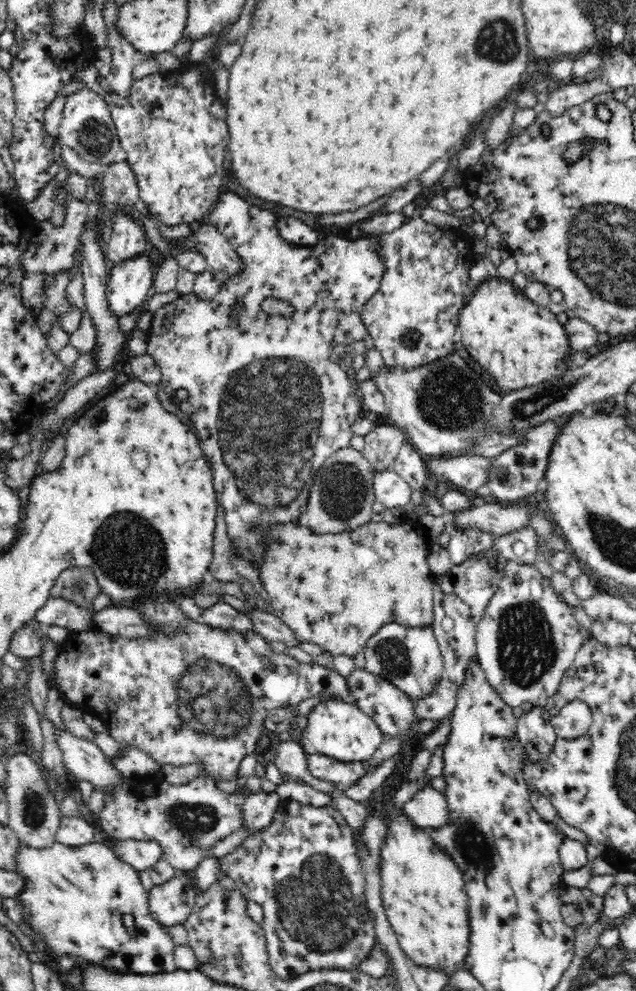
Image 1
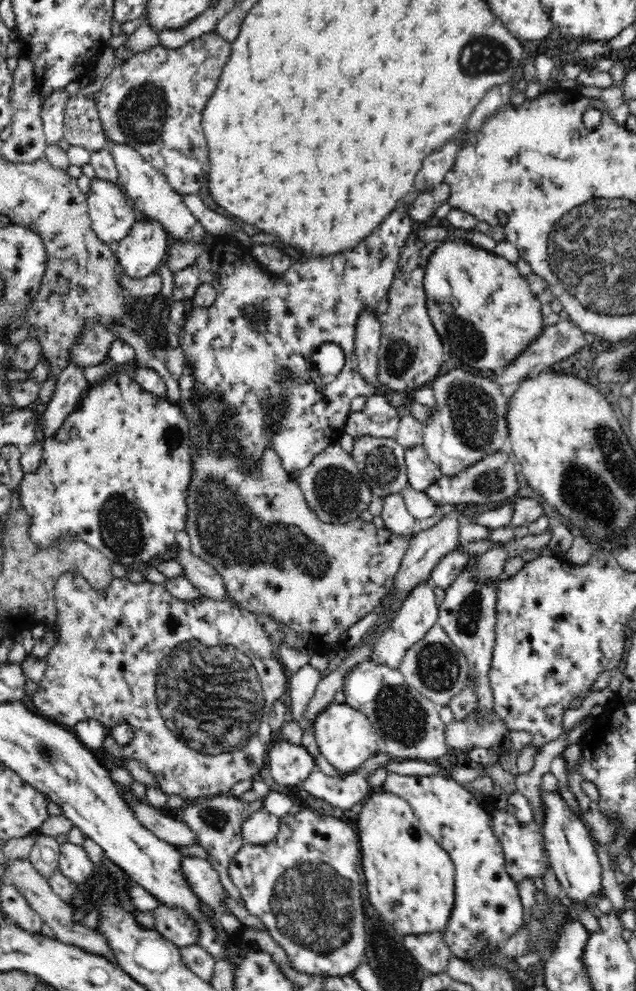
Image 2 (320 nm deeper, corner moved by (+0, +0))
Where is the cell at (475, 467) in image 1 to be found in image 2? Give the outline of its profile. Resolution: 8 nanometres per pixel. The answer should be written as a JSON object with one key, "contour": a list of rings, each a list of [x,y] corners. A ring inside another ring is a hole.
{"contour":[[[422,445],[412,448],[412,450],[406,450],[405,459],[408,484],[414,490],[426,491],[436,480],[442,478],[442,469],[427,457]]]}

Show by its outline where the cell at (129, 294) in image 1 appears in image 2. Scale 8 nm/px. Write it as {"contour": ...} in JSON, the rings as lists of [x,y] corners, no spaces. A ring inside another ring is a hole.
{"contour":[[[140,216],[130,234],[116,246],[114,252],[120,270],[134,280],[142,280],[142,278],[149,277],[150,274],[157,272],[158,267],[166,261],[169,246],[170,241],[163,226],[155,220]]]}

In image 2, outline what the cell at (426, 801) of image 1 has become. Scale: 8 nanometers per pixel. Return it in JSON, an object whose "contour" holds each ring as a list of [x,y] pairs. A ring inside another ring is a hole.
{"contour":[[[387,773],[382,785],[383,790],[397,794],[406,800],[414,811],[415,817],[424,830],[438,841],[444,850],[450,853],[456,867],[456,902],[450,916],[449,924],[443,932],[444,942],[449,946],[452,954],[466,960],[471,956],[482,954],[488,946],[501,946],[522,926],[522,903],[514,882],[506,875],[503,865],[503,854],[489,827],[489,816],[484,807],[478,803],[468,789],[457,781],[444,776],[408,776],[397,773]]]}

